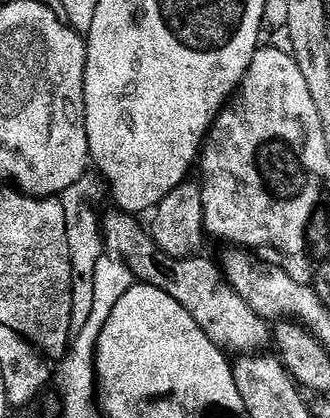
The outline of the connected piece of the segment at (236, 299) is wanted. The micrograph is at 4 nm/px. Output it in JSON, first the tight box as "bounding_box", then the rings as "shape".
{"bounding_box":[101,208,271,356],"shape":[[[116,208],[110,209],[101,219],[103,246],[110,255],[116,256],[131,268],[134,279],[142,286],[154,286],[159,292],[167,292],[175,304],[187,308],[187,316],[195,320],[195,324],[206,336],[226,352],[244,356],[264,351],[271,342],[271,326],[266,319],[260,318],[235,292],[218,263],[206,256],[196,258],[176,258],[167,256],[163,248],[155,244],[152,233],[140,226],[138,219]]]}

